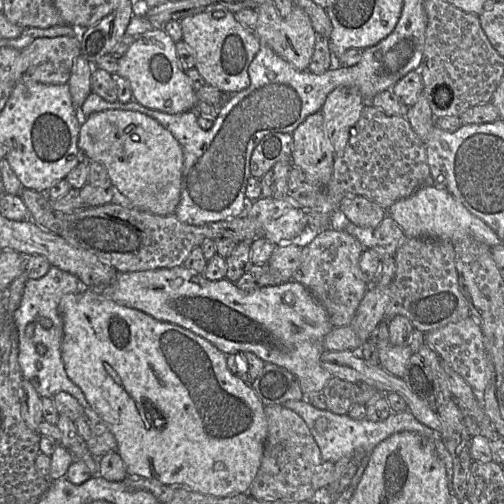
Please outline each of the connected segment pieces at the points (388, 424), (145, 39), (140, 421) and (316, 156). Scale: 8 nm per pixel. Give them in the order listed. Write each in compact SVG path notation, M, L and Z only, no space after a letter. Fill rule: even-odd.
M305 399L289 400L282 406L297 413L307 424L315 442L317 443L323 461L336 463L342 457L352 453L370 454L372 450L383 440L398 432L414 432L428 439L440 438L440 433L419 422L409 411L392 412L387 419L379 422L368 419L355 420L348 414L338 415L329 410L320 410L309 404ZM324 417L328 421L327 429L320 433L314 427L316 419Z
M152 29L134 37L136 40L118 59L116 72L130 82L133 100L146 108L167 114L195 111L198 116L215 121L220 106L198 102L196 91L180 65L175 42L164 29Z
M84 288L76 293L64 295L59 303L58 311L63 320L61 354L67 375L82 390L91 409L114 435L117 442L116 451L121 456L128 475L138 475L146 479L157 480L164 485L188 488L193 492L215 497L226 497L249 491L260 468L268 433L268 422L264 411L265 406L252 387L237 378L228 369L226 354L188 329L159 321L140 310L116 303L91 288ZM151 408L156 408L165 420L163 427L158 428L154 425Z
M322 112L308 116L293 131L292 138L292 165L300 168L311 184L327 185L333 172L334 152L324 131Z

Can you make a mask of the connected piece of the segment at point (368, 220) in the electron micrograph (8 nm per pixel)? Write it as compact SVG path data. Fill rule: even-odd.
M363 196L343 199L339 210L350 223L362 229L375 229L387 215L387 210Z

